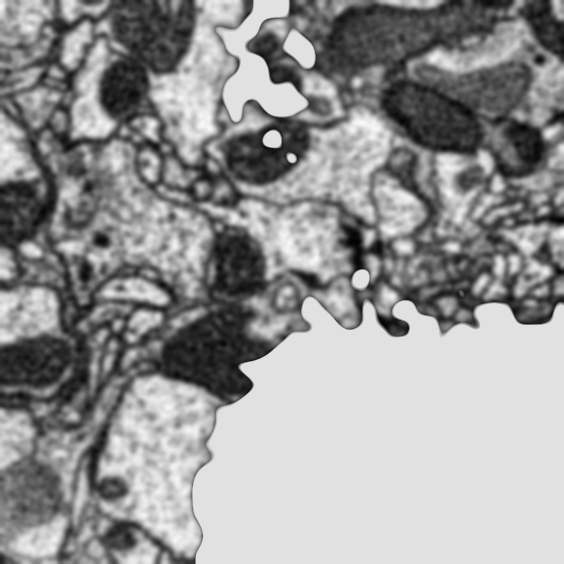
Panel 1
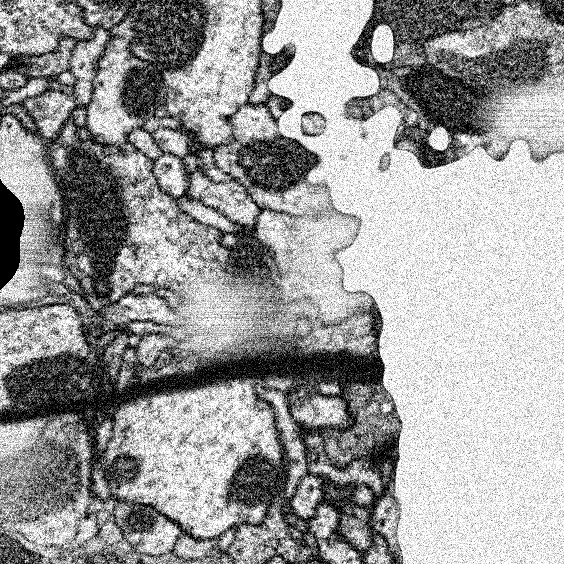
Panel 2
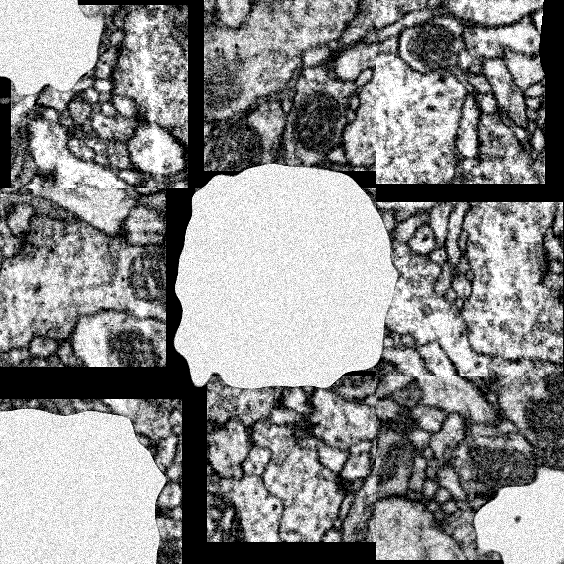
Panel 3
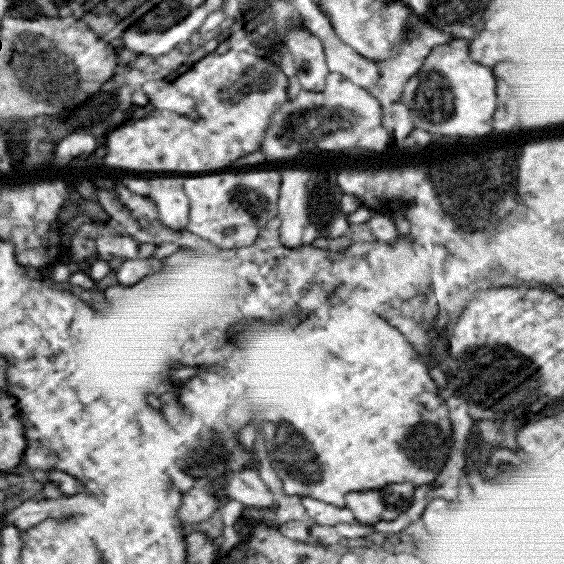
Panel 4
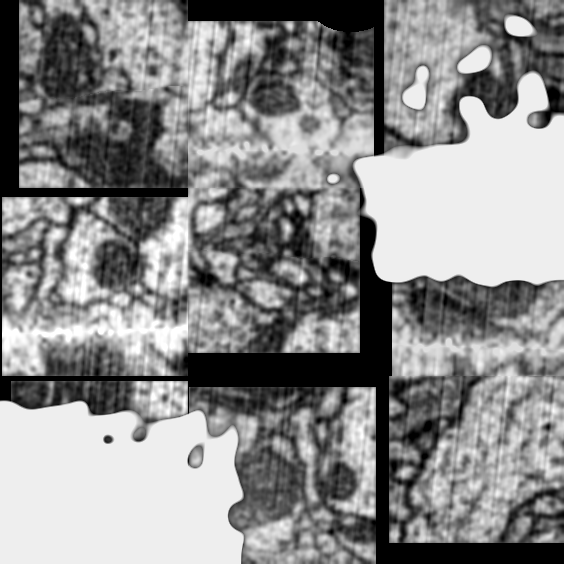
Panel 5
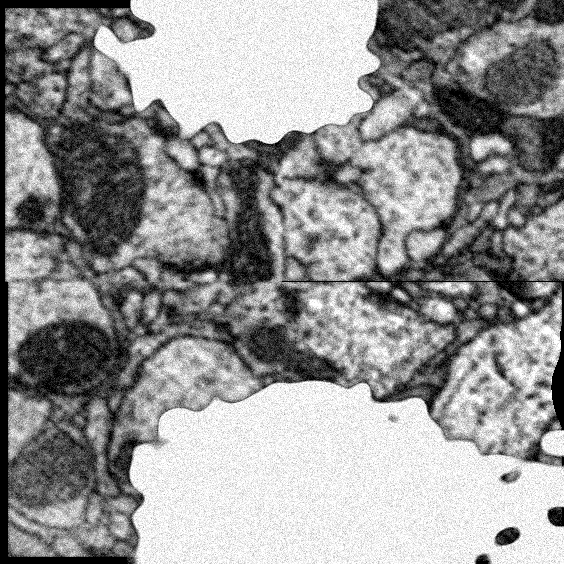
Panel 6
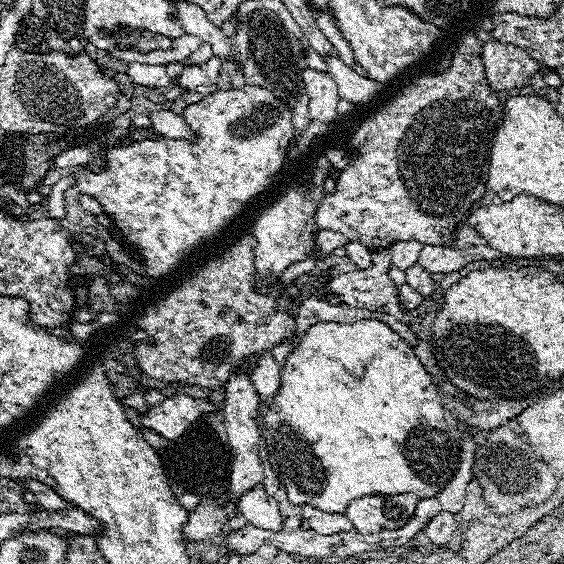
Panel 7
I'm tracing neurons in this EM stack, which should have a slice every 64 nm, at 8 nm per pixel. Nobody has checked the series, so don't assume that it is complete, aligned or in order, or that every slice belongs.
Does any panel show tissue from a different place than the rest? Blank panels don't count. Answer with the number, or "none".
3

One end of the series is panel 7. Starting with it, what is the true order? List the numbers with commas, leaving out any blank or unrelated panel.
7, 4, 6, 5, 2, 1

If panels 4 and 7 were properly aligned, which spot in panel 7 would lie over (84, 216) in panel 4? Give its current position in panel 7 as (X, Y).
(96, 278)

